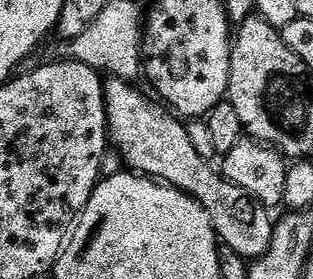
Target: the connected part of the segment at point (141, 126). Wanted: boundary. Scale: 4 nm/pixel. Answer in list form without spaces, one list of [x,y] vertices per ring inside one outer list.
[[[118,78],[108,79],[105,84],[109,140],[114,147],[115,144],[119,147],[116,149],[124,165],[138,175],[170,184],[193,197],[209,214],[215,235],[244,260],[254,262],[264,256],[269,250],[269,242],[273,242],[275,229],[268,207],[241,186],[229,182],[216,169],[215,173],[212,165],[201,158],[201,154],[197,154],[197,146],[193,146],[188,125],[150,95],[147,97],[145,93],[138,92],[135,86]]]

